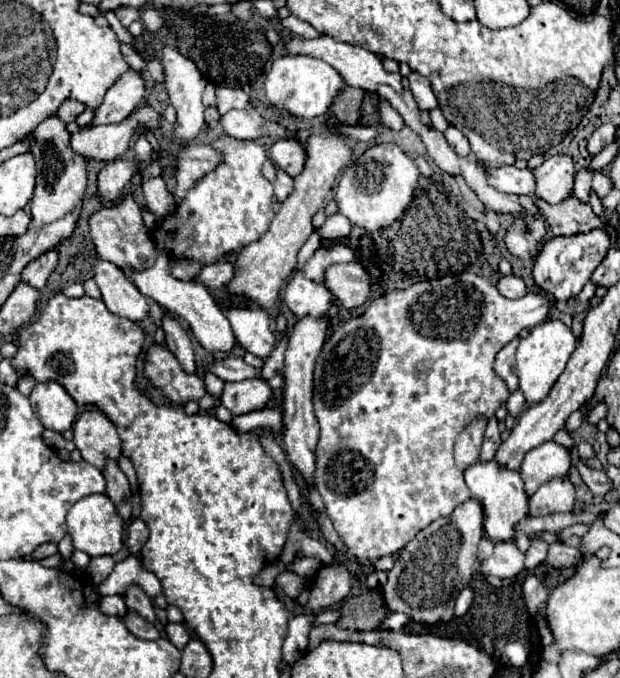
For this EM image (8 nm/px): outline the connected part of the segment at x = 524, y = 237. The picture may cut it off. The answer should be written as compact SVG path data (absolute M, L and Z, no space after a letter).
M541 216L541 224L533 224L533 232L525 232L525 228L521 228L521 224L509 224L503 242L505 248L519 260L533 260L533 256L537 256L537 252L541 252L543 244L547 240L541 240L541 236L545 236L545 218Z

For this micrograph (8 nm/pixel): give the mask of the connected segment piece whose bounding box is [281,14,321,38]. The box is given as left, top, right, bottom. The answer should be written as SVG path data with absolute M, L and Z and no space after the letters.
M287 16L285 20L281 20L281 24L285 26L285 28L289 28L293 34L297 34L297 36L303 36L303 38L317 38L321 33L317 32L317 30L313 30L313 26L311 24L307 24L307 22L303 22L303 20L299 20L297 16Z

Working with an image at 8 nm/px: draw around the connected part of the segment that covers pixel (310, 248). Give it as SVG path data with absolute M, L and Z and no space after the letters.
M315 230L311 236L309 236L309 240L303 244L303 248L299 250L299 258L297 258L297 266L299 268L303 268L303 264L307 262L307 258L321 246L321 234L319 234L319 230Z

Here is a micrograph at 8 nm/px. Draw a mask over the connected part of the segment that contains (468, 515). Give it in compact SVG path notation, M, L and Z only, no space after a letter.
M469 498L459 504L451 516L439 518L429 528L421 530L397 552L397 564L389 570L381 592L389 612L401 612L421 624L449 622L457 594L469 584L477 564L477 544L483 536L481 504Z

